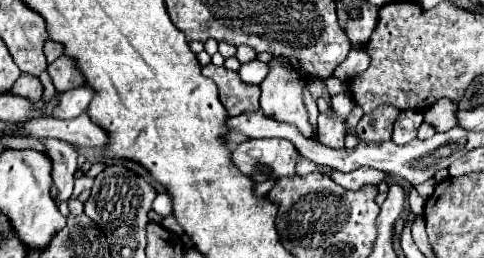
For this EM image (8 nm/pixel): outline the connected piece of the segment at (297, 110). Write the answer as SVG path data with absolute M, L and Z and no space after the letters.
M273 57L269 61L269 67L271 69L269 69L267 77L259 85L261 87L261 109L265 111L267 117L283 121L283 123L291 123L291 125L299 127L299 131L305 137L313 137L315 129L309 123L309 115L307 115L307 109L305 109L305 103L303 103L303 87L309 81L315 81L319 77L309 75L307 71L303 71L301 63L297 59L293 59L293 57Z

